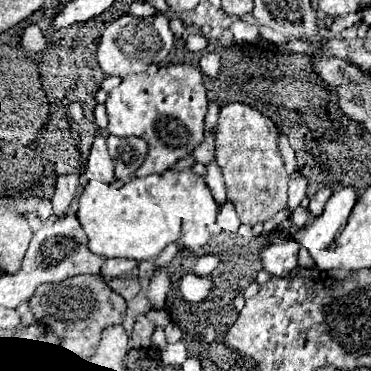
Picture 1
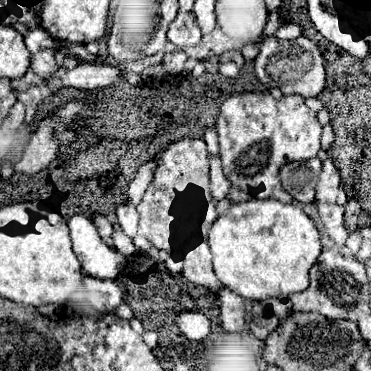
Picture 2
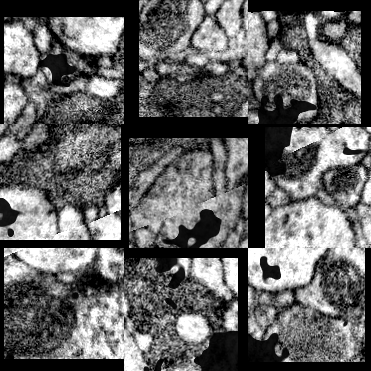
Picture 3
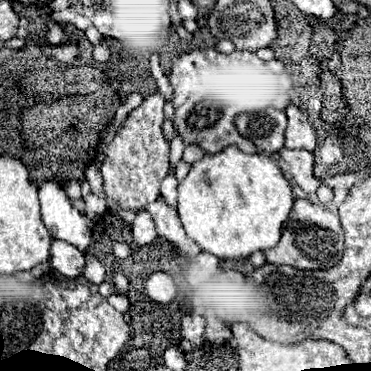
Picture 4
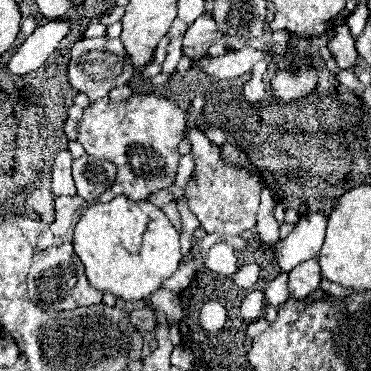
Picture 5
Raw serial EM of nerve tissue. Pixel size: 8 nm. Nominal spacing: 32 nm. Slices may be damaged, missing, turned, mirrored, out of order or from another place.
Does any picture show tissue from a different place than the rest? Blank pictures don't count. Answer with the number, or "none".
none

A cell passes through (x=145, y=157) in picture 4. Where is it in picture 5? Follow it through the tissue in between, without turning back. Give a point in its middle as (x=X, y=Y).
(x=223, y=197)

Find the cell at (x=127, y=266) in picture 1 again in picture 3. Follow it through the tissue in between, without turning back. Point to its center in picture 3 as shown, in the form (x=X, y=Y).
(x=284, y=299)

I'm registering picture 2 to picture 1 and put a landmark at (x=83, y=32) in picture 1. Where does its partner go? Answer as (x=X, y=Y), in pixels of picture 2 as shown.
(x=338, y=53)

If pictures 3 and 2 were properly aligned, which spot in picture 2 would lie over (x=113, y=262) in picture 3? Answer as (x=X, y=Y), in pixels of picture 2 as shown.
(x=99, y=292)

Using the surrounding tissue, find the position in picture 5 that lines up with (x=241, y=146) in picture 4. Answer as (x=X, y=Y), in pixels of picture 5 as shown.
(x=111, y=194)

